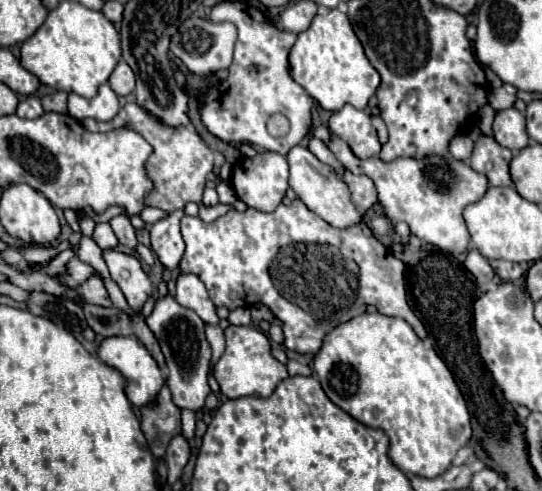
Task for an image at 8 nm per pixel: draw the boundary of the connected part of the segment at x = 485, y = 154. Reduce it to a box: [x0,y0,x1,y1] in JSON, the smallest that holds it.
[469,135,513,187]

